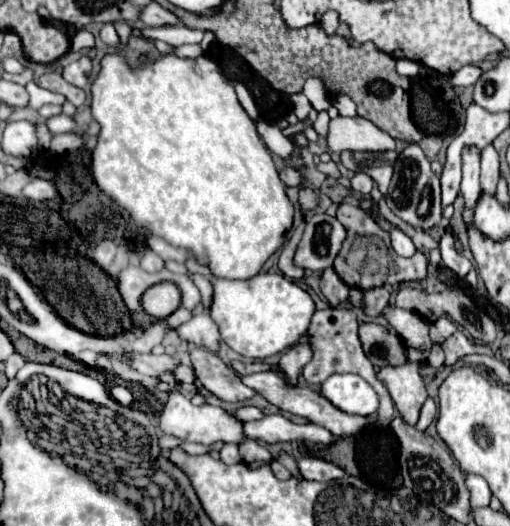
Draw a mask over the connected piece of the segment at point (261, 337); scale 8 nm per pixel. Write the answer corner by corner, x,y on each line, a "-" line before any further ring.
186,261
186,267
206,275
212,281
212,319
220,329
220,339
236,353
252,359
266,359
276,353
284,353
288,347
296,345
302,335
306,335
308,323
316,311
316,303
308,291
300,289
284,275
262,271
248,281
228,281
216,279
206,267
196,265
194,261

